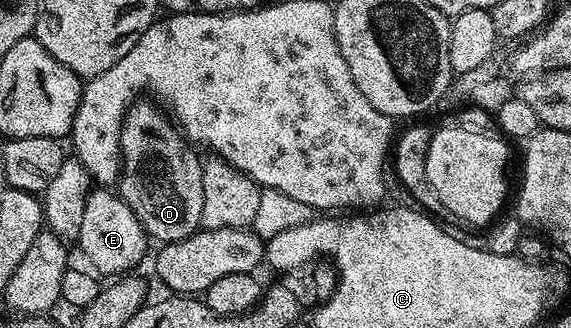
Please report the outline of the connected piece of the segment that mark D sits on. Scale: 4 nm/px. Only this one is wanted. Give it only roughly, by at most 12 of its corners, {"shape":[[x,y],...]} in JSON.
{"shape":[[134,102],[119,193],[154,243],[201,226],[203,162]]}

